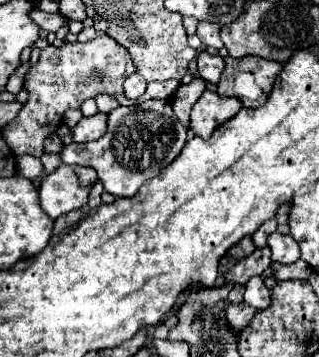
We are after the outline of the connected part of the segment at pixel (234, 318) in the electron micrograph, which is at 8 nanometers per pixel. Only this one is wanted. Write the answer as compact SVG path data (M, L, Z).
M231 304L227 308L227 322L231 326L231 330L235 330L237 334L243 332L243 328L251 322L251 318L255 316L255 308L247 306L247 304Z

